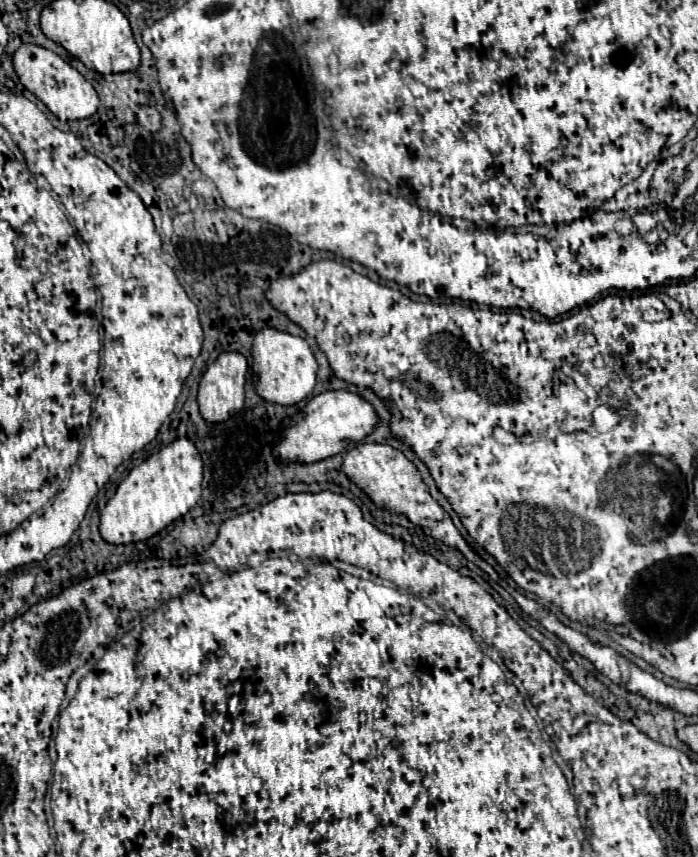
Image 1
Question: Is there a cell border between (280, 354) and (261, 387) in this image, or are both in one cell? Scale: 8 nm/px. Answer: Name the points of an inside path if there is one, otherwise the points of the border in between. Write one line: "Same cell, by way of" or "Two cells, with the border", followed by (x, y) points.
Same cell, by way of (273, 371)

